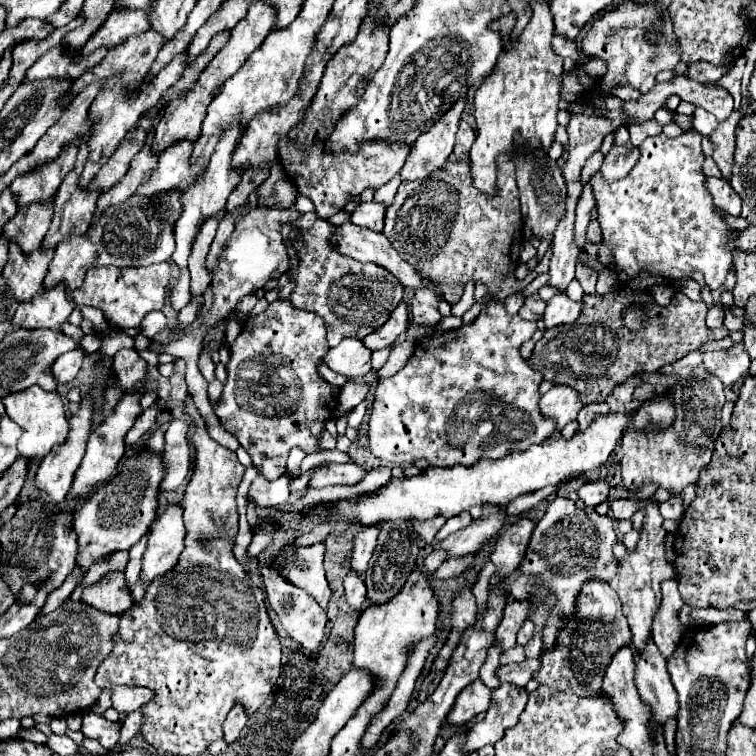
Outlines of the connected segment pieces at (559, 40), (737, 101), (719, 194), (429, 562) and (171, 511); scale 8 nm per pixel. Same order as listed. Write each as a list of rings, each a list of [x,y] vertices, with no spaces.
[[[554,35],[552,45],[556,47],[556,53],[558,53],[558,55],[562,55],[562,57],[572,57],[576,65],[580,63],[580,53],[578,53],[578,45],[576,45],[576,41],[568,41],[566,37]]]
[[[740,55],[738,57],[738,63],[734,63],[734,67],[730,67],[730,71],[726,75],[722,75],[714,85],[722,85],[726,91],[732,93],[734,97],[734,110],[738,111],[741,106],[741,79],[742,73],[744,73],[744,65],[746,65],[746,59]]]
[[[710,177],[706,179],[706,189],[714,199],[714,205],[720,207],[724,213],[730,213],[734,217],[740,215],[740,195],[728,185],[726,179],[718,179],[718,177]]]
[[[434,551],[432,555],[428,555],[428,557],[424,559],[424,567],[428,573],[432,573],[432,571],[436,571],[444,561],[446,561],[446,557],[444,557],[440,551]]]
[[[170,505],[164,515],[152,523],[140,571],[140,581],[144,585],[176,567],[176,561],[184,549],[184,537],[186,529],[182,521],[182,507]]]

